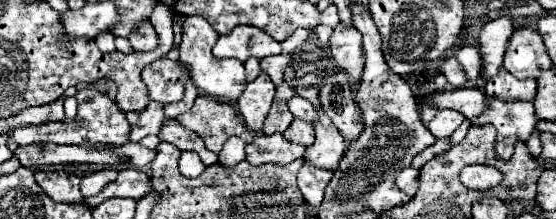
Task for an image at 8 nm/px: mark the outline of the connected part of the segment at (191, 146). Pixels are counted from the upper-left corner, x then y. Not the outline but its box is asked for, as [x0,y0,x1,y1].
[159,118,217,166]

